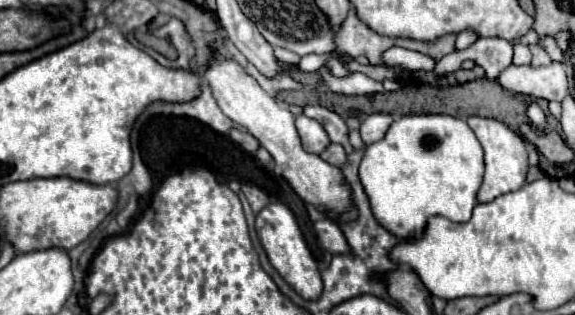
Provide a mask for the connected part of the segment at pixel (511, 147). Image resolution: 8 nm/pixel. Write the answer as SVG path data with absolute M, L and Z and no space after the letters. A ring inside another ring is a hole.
M471 116L471 118L467 118L467 124L475 132L475 136L481 142L483 152L485 152L485 178L477 192L477 200L491 202L501 194L519 190L525 184L525 174L527 174L527 150L525 150L523 138L517 136L513 130L509 130L499 120Z

